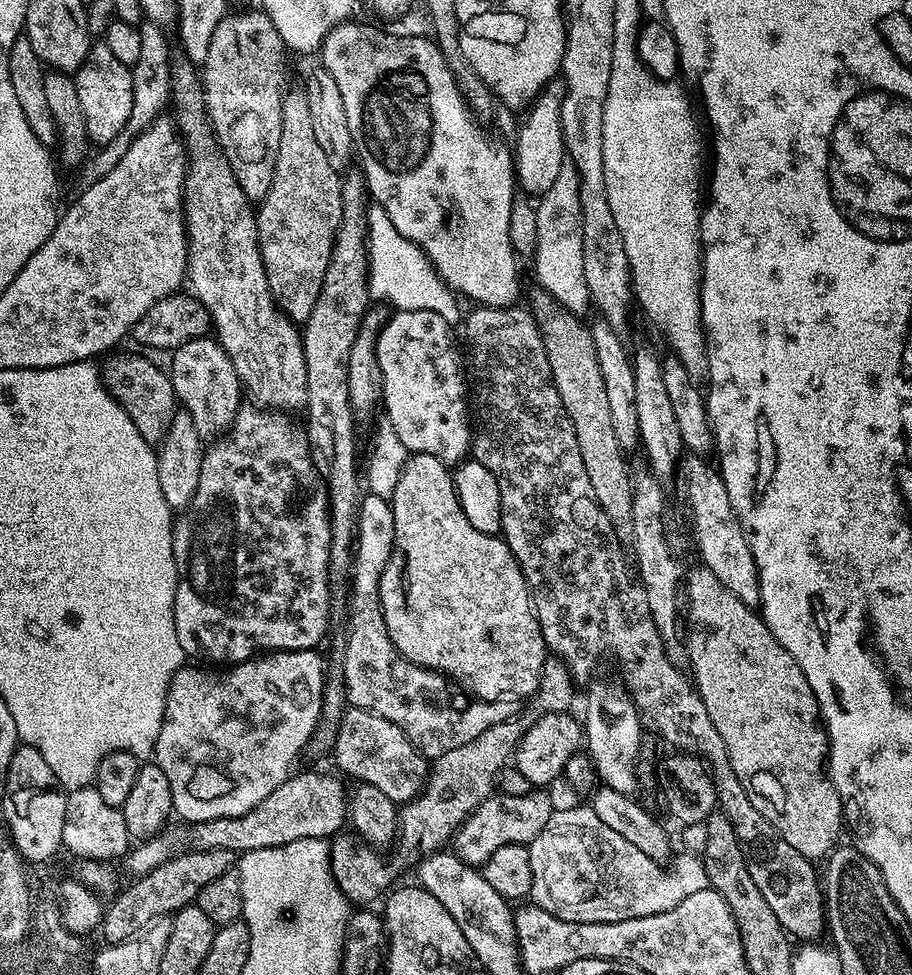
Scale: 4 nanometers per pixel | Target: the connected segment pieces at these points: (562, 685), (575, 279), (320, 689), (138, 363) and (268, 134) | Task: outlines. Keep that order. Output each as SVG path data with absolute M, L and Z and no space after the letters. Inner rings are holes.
M554 654L545 657L540 684L525 703L529 703L525 708L523 705L515 716L494 722L494 726L482 730L478 738L455 750L446 750L431 761L423 789L400 808L401 842L421 858L443 852L453 843L468 817L491 800L497 791L496 776L515 757L516 747L523 736L537 727L541 716L547 716L549 712L565 712L570 708L574 700L574 680L567 664Z
M563 167L561 173L558 174L558 178L554 181L554 186L551 186L550 190L546 190L546 192L539 197L538 202L540 202L540 205L536 208L536 276L540 280L537 281L545 291L552 293L553 298L555 298L563 308L581 310L580 308L589 307L590 297L588 287L586 286L586 274L582 274L582 206L580 205L580 175L576 172L575 167Z
M299 648L293 652L272 650L267 654L260 654L253 659L244 660L231 670L203 672L200 668L185 666L172 675L172 681L168 687L168 696L164 699L164 721L162 722L162 730L156 739L154 762L162 770L162 774L166 774L166 779L170 782L172 811L177 817L181 816L182 819L188 820L189 825L193 825L214 818L241 816L250 810L254 810L254 806L258 806L258 802L262 802L262 798L266 798L266 794L278 790L278 786L282 786L282 782L288 779L290 775L288 767L295 762L296 755L300 751L303 753L307 749L308 739L312 737L312 732L320 720L320 711L324 701L326 663L324 664L323 658L318 653L319 651L310 648Z
M119 352L109 355L103 361L105 364L104 368L102 364L102 383L109 394L126 410L126 414L130 414L144 441L153 446L159 445L168 431L173 413L178 410L172 377L165 369L163 372L154 361L147 360L136 352Z
M263 10L238 12L224 15L218 22L210 48L202 63L204 86L202 103L206 109L206 120L215 137L219 153L224 155L237 179L242 193L251 202L265 200L274 182L274 166L278 162L278 146L282 142L282 102L284 92L284 54L286 47L274 23Z

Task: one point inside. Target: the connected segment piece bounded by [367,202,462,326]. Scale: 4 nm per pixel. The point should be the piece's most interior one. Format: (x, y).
(399, 270)

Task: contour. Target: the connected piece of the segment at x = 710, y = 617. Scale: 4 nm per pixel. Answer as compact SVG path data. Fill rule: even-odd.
M697 566L689 576L687 573L686 660L692 663L692 672L696 675L694 684L700 693L702 702L706 706L706 714L710 714L710 722L714 722L714 730L718 730L718 734L722 734L722 742L726 742L726 754L728 755L730 766L734 770L734 774L738 774L738 782L742 782L750 802L754 802L754 810L758 810L758 814L762 814L762 818L769 820L778 830L778 834L782 834L782 838L786 838L786 842L790 842L790 846L794 846L794 850L798 850L798 854L807 856L809 860L816 862L819 861L819 856L820 859L827 857L828 853L837 847L839 840L836 839L840 836L840 823L843 825L846 820L846 805L840 799L840 795L837 794L836 788L832 785L832 781L826 771L828 733L822 723L820 707L814 698L814 690L810 690L810 682L806 682L806 674L802 674L798 662L794 662L791 654L781 646L770 629L764 625L761 613L759 611L751 611L754 610L731 593L708 568Z

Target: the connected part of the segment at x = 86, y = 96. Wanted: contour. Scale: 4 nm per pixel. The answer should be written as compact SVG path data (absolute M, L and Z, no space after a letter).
M102 42L93 43L88 51L88 59L81 68L77 68L74 79L78 86L78 99L82 105L82 118L86 118L86 134L93 145L101 146L113 141L118 132L122 130L130 118L130 110L134 105L134 82L132 81L132 69L127 64L118 62L114 53Z

